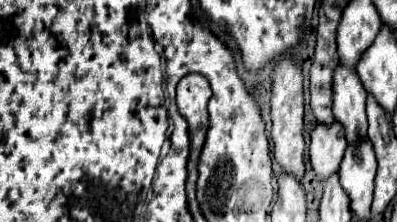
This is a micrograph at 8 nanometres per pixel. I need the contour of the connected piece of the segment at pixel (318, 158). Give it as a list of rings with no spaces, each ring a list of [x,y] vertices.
[[[333,123],[331,127],[317,125],[313,129],[309,143],[309,159],[319,183],[327,181],[329,175],[337,173],[345,147],[347,141],[343,135],[343,127],[339,123]]]

